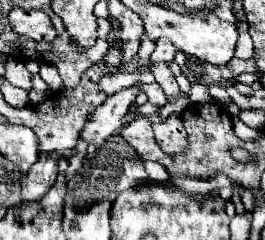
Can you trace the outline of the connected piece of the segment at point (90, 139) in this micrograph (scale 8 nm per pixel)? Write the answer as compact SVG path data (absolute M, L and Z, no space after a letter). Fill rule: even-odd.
M131 86L127 90L121 90L109 96L95 110L89 124L85 124L81 132L81 140L85 140L87 144L101 146L109 136L113 136L123 126L123 118L129 112L129 106L135 102L135 96L139 92L141 92L139 86Z

